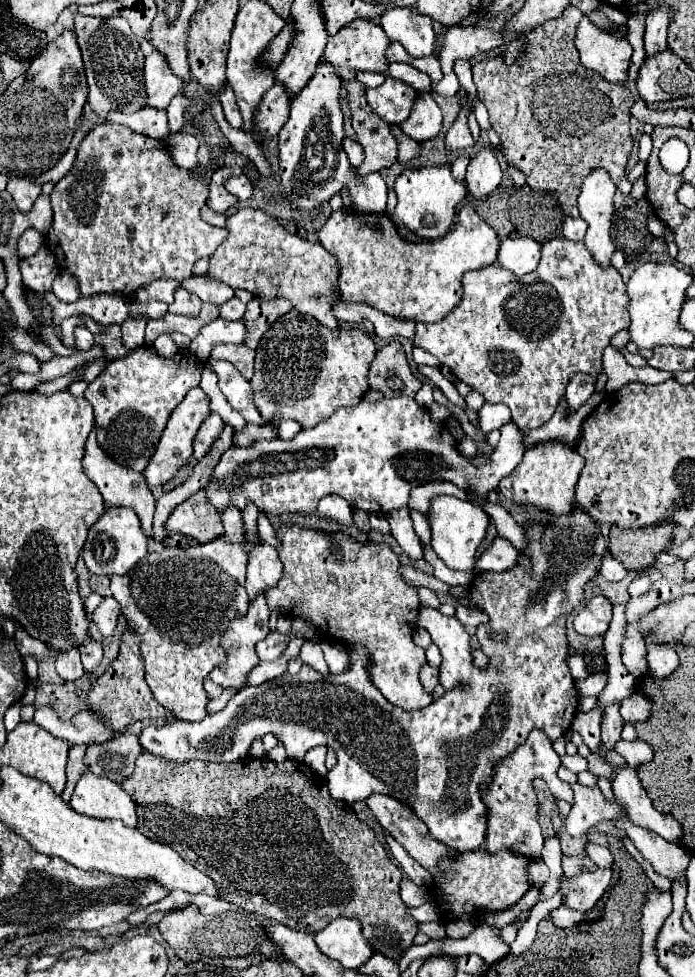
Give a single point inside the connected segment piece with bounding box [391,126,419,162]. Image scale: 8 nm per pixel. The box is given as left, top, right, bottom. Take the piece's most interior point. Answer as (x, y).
(408, 148)

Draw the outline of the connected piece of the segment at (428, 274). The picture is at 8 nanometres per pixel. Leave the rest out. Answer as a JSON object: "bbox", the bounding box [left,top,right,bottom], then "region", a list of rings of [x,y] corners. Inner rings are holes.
{"bbox":[317,206,501,322],"region":[[[471,206],[459,210],[455,228],[447,236],[429,242],[407,242],[387,214],[365,214],[351,208],[335,210],[317,236],[337,260],[337,282],[343,300],[365,302],[385,314],[419,322],[441,320],[457,306],[463,272],[493,264],[501,244],[495,228],[483,222]]]}

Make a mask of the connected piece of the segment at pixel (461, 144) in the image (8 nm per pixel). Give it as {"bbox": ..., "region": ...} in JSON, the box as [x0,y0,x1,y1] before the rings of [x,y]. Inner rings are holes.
{"bbox":[445,106,475,150],"region":[[[461,106],[453,126],[449,128],[449,132],[445,136],[445,146],[453,148],[453,150],[465,150],[465,148],[475,144],[475,140],[471,136],[471,130],[469,130],[469,124],[467,124],[467,116],[469,116],[469,110]]]}

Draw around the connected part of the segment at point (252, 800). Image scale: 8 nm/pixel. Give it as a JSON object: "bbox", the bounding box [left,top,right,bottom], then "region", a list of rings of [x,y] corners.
{"bbox":[121,752,417,960],"region":[[[143,752],[137,762],[135,762],[135,772],[125,778],[121,782],[123,790],[131,794],[135,806],[137,806],[137,830],[143,832],[147,838],[167,844],[169,848],[173,848],[185,862],[193,864],[197,870],[205,872],[215,884],[217,884],[217,898],[231,902],[247,912],[255,912],[259,916],[277,920],[281,924],[285,924],[287,928],[295,928],[301,932],[319,932],[323,930],[323,926],[327,926],[331,920],[339,918],[339,916],[347,916],[347,918],[357,918],[363,926],[363,936],[369,940],[369,944],[373,946],[375,952],[381,952],[385,956],[389,956],[391,960],[399,958],[411,944],[413,938],[417,934],[417,920],[409,914],[407,906],[403,904],[401,896],[399,896],[399,882],[401,882],[401,872],[395,866],[395,862],[387,856],[383,844],[377,840],[375,832],[361,822],[353,808],[341,800],[331,798],[329,788],[327,788],[327,778],[319,776],[317,772],[313,772],[309,766],[297,764],[287,760],[283,766],[277,766],[265,758],[243,758],[237,760],[235,764],[217,764],[217,762],[191,762],[191,764],[171,764],[165,760],[159,760],[157,756],[151,756],[147,752]]]}

